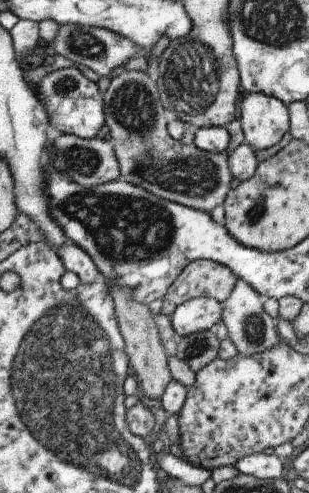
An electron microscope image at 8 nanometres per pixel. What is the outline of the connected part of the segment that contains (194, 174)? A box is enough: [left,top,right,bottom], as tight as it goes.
[102,71,244,213]

